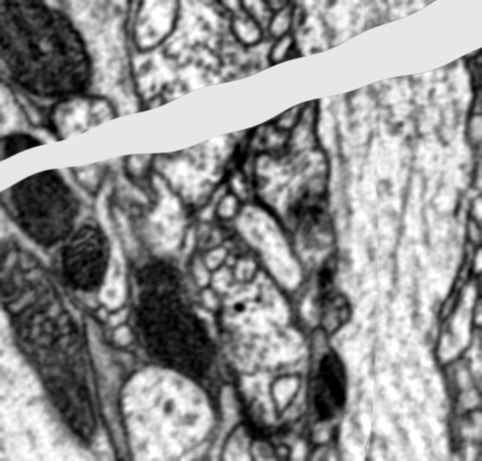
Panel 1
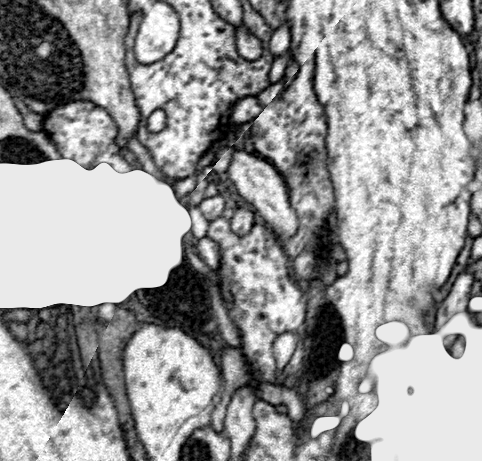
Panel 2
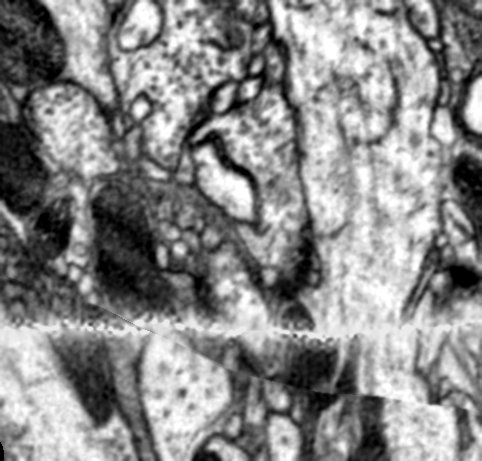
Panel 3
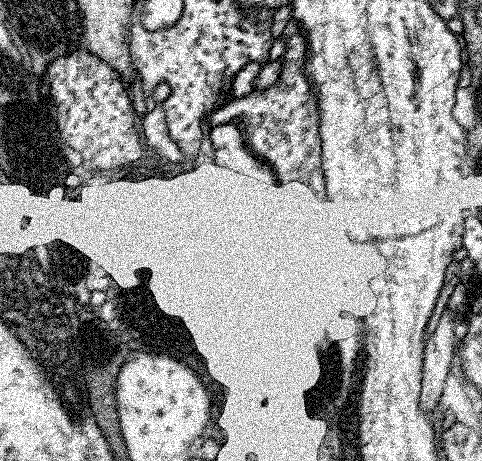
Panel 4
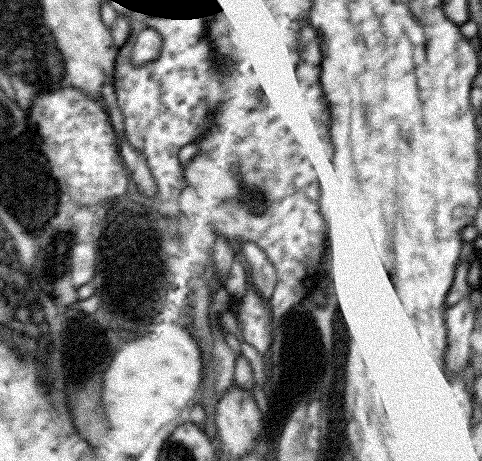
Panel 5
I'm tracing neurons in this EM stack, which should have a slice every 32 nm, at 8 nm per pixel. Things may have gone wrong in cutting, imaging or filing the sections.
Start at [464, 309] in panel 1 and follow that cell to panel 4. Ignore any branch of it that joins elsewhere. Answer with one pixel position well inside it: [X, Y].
[437, 359]

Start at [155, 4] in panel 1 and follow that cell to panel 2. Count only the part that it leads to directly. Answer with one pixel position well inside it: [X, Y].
[159, 30]

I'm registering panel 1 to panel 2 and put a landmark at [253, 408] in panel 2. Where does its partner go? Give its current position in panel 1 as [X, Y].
[251, 446]

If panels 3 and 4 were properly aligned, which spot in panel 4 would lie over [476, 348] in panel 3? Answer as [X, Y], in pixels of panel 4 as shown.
[481, 377]

